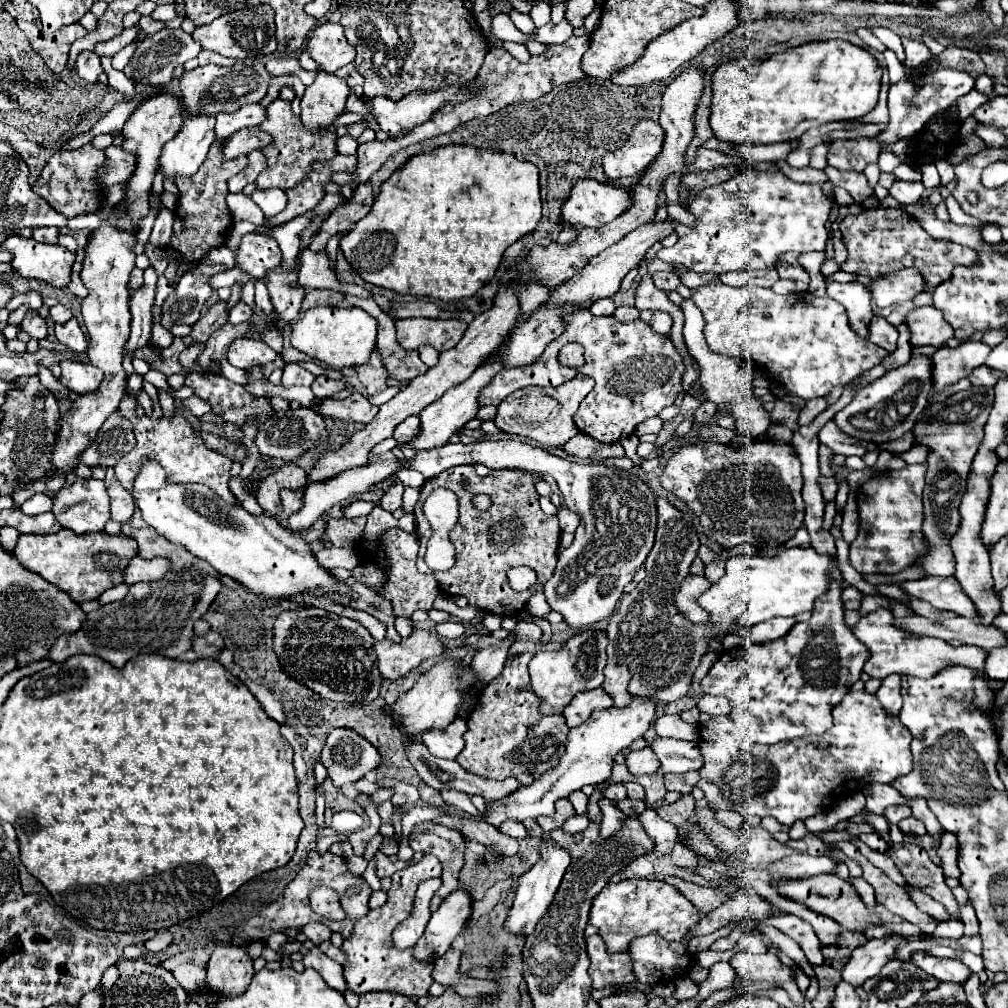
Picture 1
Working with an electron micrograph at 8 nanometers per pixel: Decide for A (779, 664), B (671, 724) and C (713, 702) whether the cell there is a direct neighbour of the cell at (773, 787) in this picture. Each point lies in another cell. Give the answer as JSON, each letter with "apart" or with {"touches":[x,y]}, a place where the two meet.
{"A":{"touches":[829,727]},"B":{"touches":[699,733]},"C":{"touches":[717,715]}}

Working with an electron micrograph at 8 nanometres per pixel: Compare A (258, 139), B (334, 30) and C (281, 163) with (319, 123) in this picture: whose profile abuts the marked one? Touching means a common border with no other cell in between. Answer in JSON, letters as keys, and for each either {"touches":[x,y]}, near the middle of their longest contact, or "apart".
{"A":"apart","B":{"touches":[326,71]},"C":{"touches":[311,131]}}

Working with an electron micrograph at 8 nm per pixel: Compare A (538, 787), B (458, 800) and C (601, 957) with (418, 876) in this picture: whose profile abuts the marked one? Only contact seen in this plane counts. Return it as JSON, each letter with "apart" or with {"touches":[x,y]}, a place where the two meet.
{"A":"apart","B":"apart","C":"apart"}

